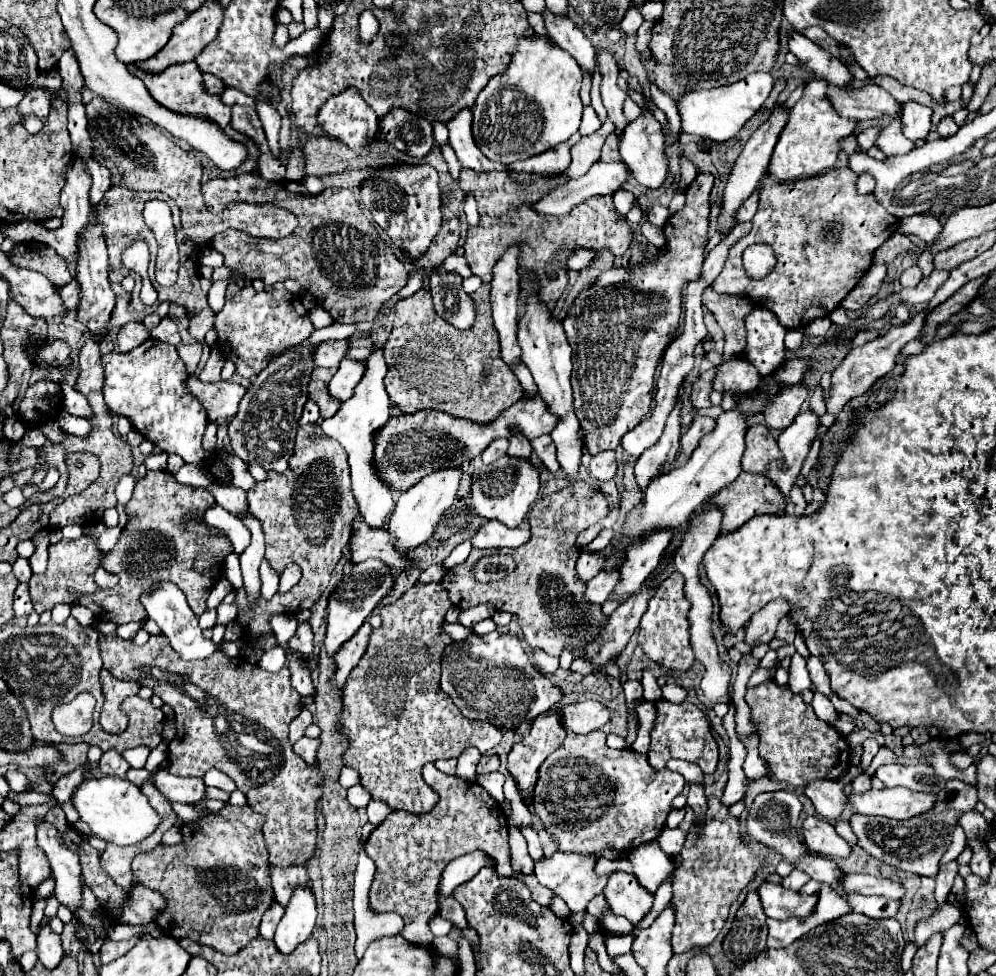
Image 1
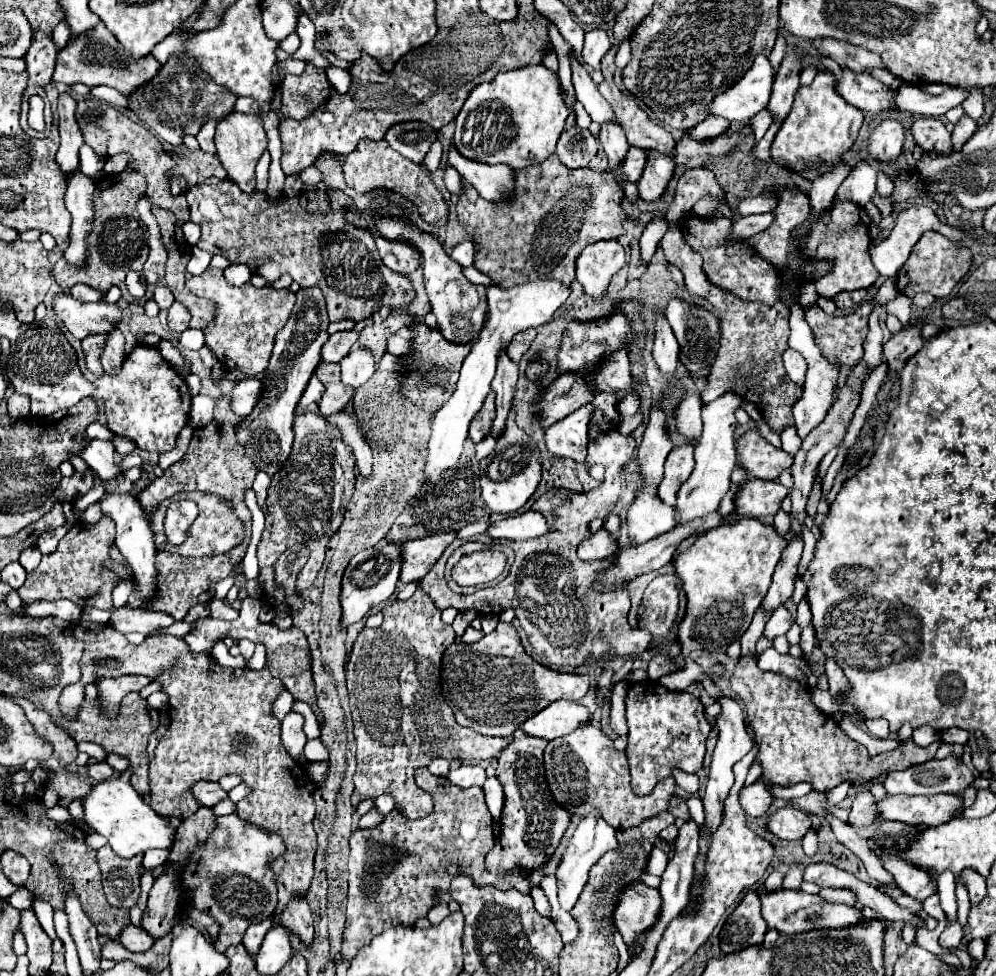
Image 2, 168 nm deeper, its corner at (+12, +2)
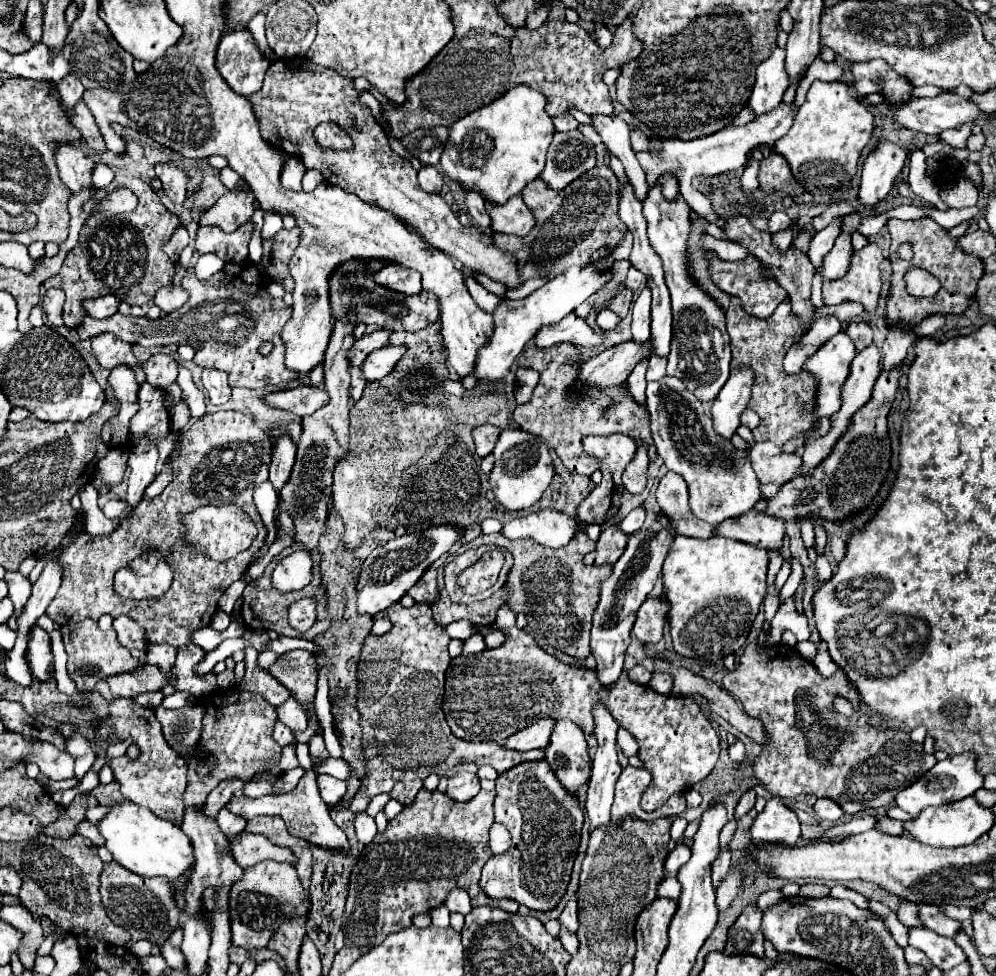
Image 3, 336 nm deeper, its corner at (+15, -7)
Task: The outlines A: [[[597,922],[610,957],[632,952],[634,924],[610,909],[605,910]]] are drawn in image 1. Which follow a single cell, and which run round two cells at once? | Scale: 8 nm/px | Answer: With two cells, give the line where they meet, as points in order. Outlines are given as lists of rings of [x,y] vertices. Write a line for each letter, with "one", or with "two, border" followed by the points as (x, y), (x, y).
A: two, border (631, 934), (617, 935), (604, 936)

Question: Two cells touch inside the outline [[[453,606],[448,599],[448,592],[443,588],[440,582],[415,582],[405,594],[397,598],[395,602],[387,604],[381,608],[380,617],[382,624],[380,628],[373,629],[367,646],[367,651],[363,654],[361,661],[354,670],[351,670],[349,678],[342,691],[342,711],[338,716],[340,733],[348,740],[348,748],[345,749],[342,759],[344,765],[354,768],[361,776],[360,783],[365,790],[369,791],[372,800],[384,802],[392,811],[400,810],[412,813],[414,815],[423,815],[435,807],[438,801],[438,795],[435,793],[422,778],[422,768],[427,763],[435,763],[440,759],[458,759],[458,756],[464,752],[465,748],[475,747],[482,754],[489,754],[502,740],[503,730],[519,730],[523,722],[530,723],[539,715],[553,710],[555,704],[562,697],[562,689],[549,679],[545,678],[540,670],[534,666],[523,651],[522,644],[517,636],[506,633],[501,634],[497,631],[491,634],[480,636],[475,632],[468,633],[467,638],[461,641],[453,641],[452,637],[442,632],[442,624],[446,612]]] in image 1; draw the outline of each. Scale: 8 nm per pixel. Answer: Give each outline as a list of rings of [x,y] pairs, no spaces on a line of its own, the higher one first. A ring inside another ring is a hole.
[[[415,582],[395,602],[381,608],[380,628],[373,629],[361,661],[342,691],[342,711],[338,716],[340,733],[348,740],[342,759],[344,765],[354,768],[361,776],[360,783],[369,791],[372,800],[384,802],[392,811],[400,810],[423,815],[435,807],[438,795],[422,778],[422,768],[440,759],[458,759],[465,748],[475,747],[489,754],[502,740],[503,729],[484,720],[468,719],[441,690],[441,659],[453,639],[442,632],[446,612],[453,606],[448,592],[440,582]]]
[[[497,631],[480,636],[468,633],[467,638],[454,641],[445,647],[441,659],[440,686],[445,694],[468,719],[484,720],[503,730],[519,730],[523,722],[530,723],[539,715],[553,710],[562,697],[562,689],[545,678],[523,651],[517,636]]]

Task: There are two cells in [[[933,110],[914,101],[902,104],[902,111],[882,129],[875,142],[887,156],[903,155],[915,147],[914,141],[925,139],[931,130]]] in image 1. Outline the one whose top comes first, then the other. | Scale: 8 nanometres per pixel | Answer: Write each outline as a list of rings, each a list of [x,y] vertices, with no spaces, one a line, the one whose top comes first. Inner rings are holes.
[[[914,101],[904,102],[901,111],[902,133],[912,141],[925,139],[930,134],[931,118],[933,110],[929,106]]]
[[[900,112],[886,128],[881,130],[882,132],[874,145],[887,156],[907,154],[915,147],[915,143],[904,136],[902,130]]]

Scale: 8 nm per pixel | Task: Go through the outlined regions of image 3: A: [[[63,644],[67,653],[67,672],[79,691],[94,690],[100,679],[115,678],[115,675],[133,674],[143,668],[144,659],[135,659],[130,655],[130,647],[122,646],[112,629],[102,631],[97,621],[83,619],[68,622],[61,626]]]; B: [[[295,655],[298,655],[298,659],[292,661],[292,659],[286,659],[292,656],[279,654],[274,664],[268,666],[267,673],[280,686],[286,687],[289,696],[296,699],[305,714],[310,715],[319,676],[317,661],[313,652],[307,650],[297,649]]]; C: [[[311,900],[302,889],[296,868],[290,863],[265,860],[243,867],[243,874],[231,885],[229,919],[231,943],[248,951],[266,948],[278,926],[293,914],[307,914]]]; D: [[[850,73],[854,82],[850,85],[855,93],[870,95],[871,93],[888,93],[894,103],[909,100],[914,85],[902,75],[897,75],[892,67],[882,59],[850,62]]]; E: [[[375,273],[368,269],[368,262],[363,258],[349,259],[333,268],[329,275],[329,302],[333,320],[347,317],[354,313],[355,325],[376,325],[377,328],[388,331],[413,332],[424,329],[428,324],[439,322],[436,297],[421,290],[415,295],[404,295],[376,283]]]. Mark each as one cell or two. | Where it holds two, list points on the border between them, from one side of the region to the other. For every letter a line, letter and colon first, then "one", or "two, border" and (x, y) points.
A: one
B: one
C: one
D: one
E: one

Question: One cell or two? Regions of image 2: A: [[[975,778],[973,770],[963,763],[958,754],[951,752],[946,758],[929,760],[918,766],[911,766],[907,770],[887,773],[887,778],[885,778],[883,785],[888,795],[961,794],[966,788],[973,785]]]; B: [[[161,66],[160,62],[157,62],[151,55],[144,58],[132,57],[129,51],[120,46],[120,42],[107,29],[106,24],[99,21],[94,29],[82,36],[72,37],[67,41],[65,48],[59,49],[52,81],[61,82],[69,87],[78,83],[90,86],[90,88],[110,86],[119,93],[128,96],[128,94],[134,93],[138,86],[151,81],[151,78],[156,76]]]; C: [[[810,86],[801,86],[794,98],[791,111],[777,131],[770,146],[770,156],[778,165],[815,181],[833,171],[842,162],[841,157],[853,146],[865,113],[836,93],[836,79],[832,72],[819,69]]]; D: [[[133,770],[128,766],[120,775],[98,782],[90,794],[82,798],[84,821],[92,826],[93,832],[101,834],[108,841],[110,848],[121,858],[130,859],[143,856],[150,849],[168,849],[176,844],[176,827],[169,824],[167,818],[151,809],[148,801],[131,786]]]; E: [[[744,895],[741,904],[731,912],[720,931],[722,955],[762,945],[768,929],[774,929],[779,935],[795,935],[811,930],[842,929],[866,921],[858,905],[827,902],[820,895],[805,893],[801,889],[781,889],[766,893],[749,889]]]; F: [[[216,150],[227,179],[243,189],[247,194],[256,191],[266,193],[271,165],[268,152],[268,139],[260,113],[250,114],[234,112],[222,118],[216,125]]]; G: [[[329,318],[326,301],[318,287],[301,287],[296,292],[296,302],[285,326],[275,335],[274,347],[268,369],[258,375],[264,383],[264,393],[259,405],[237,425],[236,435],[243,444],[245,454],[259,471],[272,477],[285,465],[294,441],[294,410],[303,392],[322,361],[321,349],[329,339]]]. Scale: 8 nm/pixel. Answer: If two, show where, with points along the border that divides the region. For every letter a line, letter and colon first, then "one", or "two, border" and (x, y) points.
A: one
B: one
C: one
D: one
E: two, border (759, 893), (761, 917), (768, 928)
F: two, border (267, 151), (260, 156), (255, 164), (254, 178), (256, 190)
G: one

